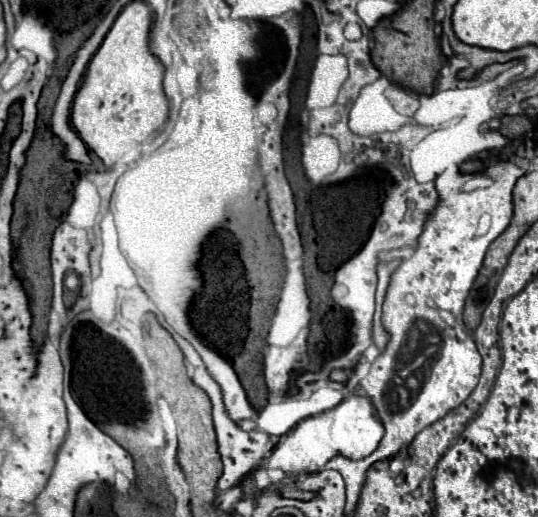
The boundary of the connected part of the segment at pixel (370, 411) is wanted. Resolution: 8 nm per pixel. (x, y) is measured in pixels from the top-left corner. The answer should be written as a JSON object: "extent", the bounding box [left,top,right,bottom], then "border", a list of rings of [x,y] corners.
{"extent":[248,395,384,499],"border":[[[352,395],[350,399],[342,401],[336,409],[328,411],[328,413],[322,413],[322,415],[314,415],[314,417],[308,417],[304,421],[300,421],[288,435],[284,435],[280,439],[280,443],[276,445],[276,449],[264,457],[252,471],[248,477],[252,477],[256,481],[256,489],[250,497],[256,497],[258,493],[262,493],[264,489],[270,487],[270,481],[268,481],[268,475],[266,475],[266,469],[270,467],[278,467],[278,469],[284,469],[288,473],[292,473],[290,477],[282,479],[276,489],[282,491],[282,495],[286,497],[298,497],[298,499],[310,499],[314,497],[312,493],[304,493],[304,491],[298,491],[294,481],[298,479],[300,473],[306,473],[310,465],[318,465],[320,469],[326,465],[326,461],[330,461],[336,453],[342,453],[350,459],[362,459],[362,457],[368,457],[380,443],[384,435],[384,427],[382,423],[374,417],[374,407],[370,403],[368,397],[364,395]]]}

